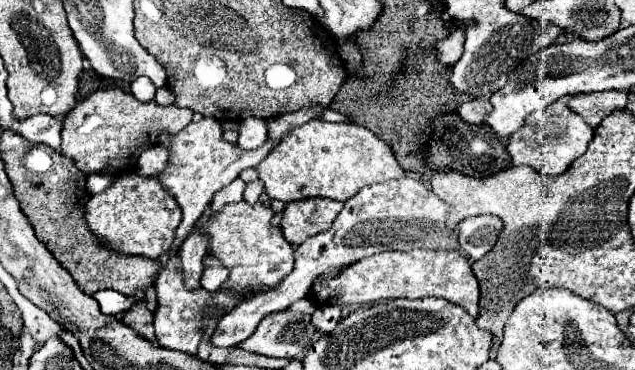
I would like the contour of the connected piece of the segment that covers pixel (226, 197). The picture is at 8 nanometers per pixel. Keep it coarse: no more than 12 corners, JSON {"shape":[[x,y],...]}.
{"shape":[[235,179],[211,201],[211,213],[243,199],[245,183]]}

